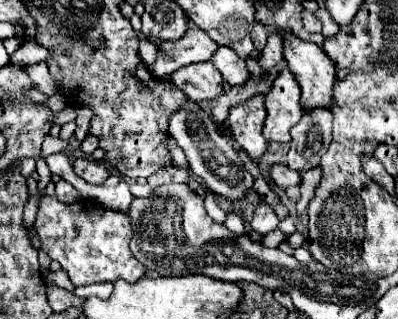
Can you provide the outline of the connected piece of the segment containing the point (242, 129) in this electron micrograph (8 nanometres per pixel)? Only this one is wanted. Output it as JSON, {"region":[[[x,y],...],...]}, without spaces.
{"region":[[[254,96],[244,104],[230,108],[230,116],[226,120],[230,136],[252,160],[258,160],[268,148],[268,142],[262,136],[264,118],[264,96]]]}

